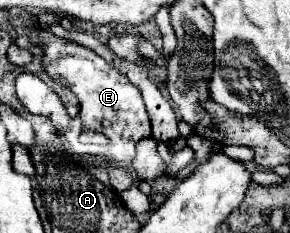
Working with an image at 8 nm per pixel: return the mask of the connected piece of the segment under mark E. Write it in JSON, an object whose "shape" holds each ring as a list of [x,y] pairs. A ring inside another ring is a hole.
{"shape":[[[48,30],[40,34],[38,42],[42,44],[42,50],[44,50],[42,64],[44,64],[46,74],[60,86],[66,86],[70,92],[74,92],[76,98],[80,100],[80,112],[78,116],[72,118],[76,136],[80,136],[86,130],[106,134],[116,144],[116,162],[120,164],[132,162],[136,154],[136,144],[152,136],[150,118],[148,118],[142,92],[138,90],[138,86],[134,86],[126,74],[112,68],[96,52],[84,46],[78,46],[74,42],[56,38]]]}

